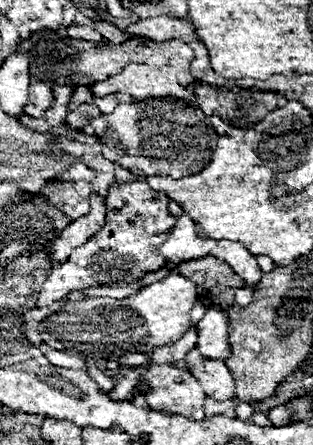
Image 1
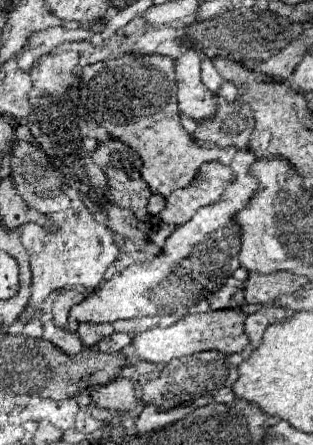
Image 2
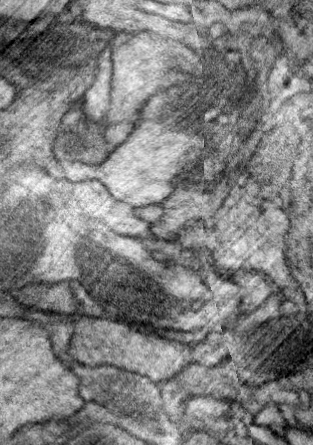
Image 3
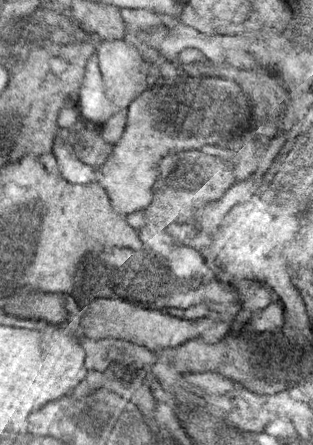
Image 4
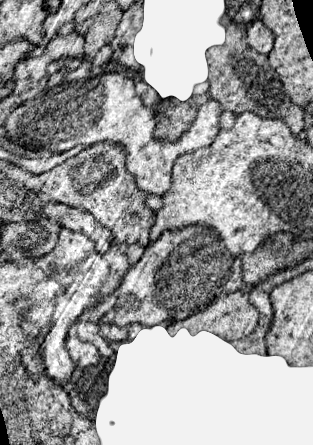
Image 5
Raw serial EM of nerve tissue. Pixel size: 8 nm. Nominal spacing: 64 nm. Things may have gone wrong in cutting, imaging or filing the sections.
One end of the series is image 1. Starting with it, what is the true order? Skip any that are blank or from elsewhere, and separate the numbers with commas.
1, 5, 4, 3, 2

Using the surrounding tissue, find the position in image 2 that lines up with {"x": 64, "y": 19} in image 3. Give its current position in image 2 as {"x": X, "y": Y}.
{"x": 248, "y": 1}

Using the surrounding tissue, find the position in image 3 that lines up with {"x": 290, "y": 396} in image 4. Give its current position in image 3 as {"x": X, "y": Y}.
{"x": 278, "y": 386}

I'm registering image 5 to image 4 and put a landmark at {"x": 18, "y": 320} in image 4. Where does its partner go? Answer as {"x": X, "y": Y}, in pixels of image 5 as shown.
{"x": 296, "y": 269}

